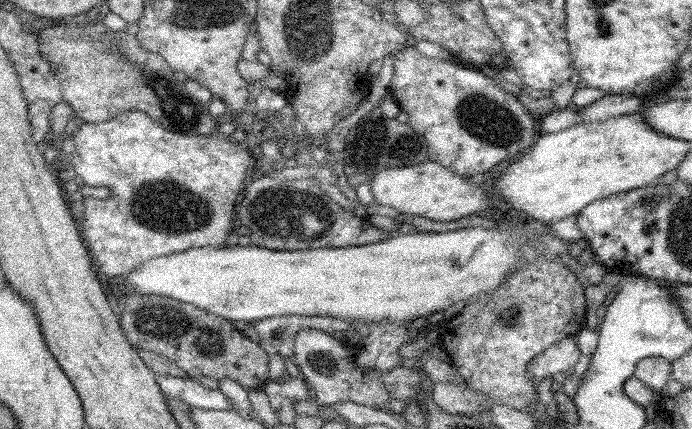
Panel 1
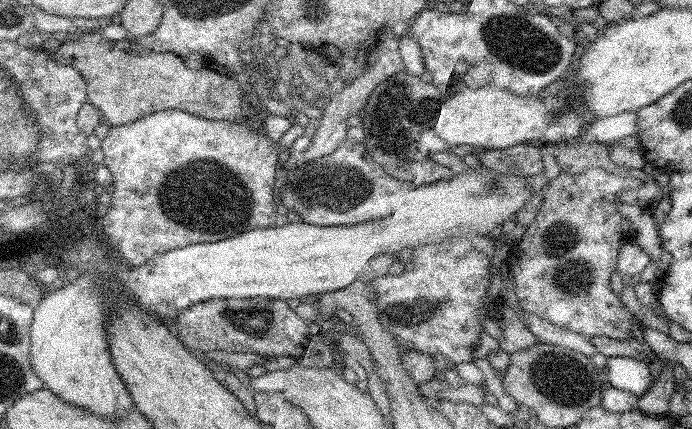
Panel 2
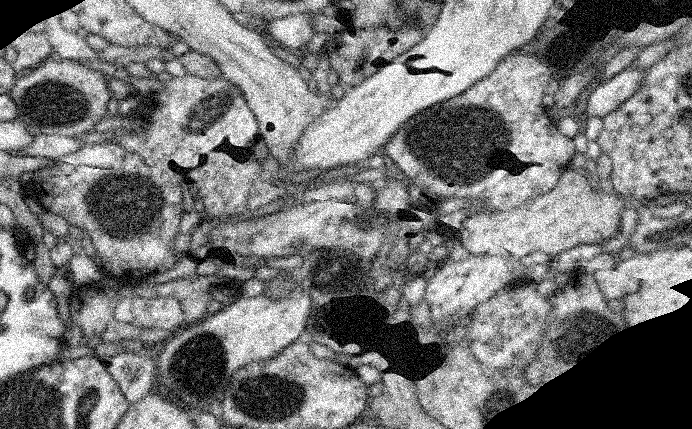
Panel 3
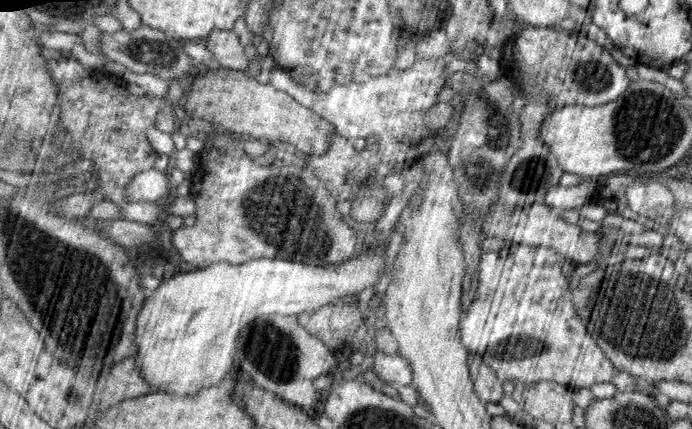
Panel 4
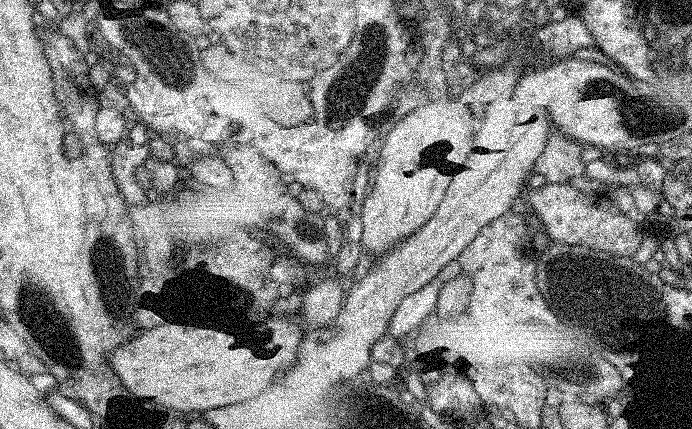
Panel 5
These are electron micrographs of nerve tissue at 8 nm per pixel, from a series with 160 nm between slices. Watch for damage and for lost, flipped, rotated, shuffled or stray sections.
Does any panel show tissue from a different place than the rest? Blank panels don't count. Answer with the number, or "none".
none

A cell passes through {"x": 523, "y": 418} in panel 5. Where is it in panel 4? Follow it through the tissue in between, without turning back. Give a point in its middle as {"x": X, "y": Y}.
{"x": 546, "y": 400}

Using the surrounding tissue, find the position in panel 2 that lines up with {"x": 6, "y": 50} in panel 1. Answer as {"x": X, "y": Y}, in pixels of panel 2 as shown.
{"x": 19, "y": 65}

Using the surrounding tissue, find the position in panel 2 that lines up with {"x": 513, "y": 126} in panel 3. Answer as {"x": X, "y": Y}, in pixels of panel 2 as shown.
{"x": 153, "y": 189}

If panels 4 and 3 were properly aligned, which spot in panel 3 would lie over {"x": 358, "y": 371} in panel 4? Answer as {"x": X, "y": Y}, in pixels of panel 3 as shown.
{"x": 323, "y": 33}

